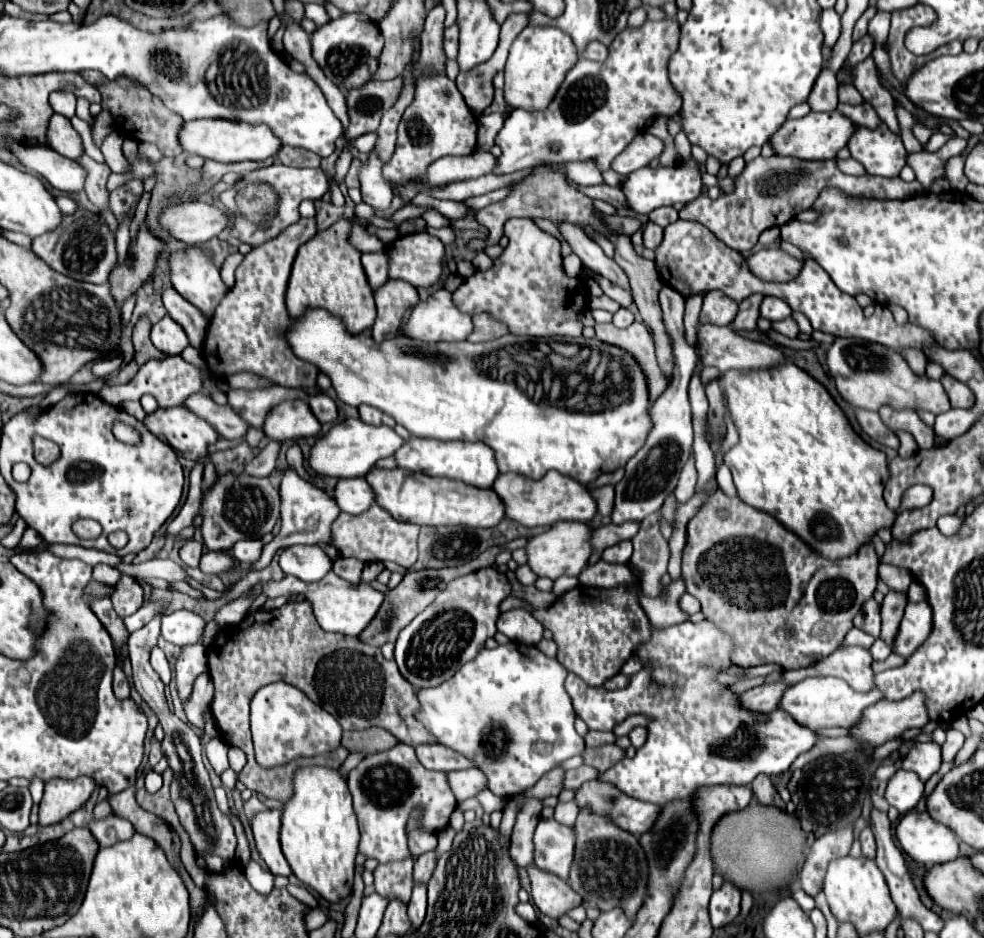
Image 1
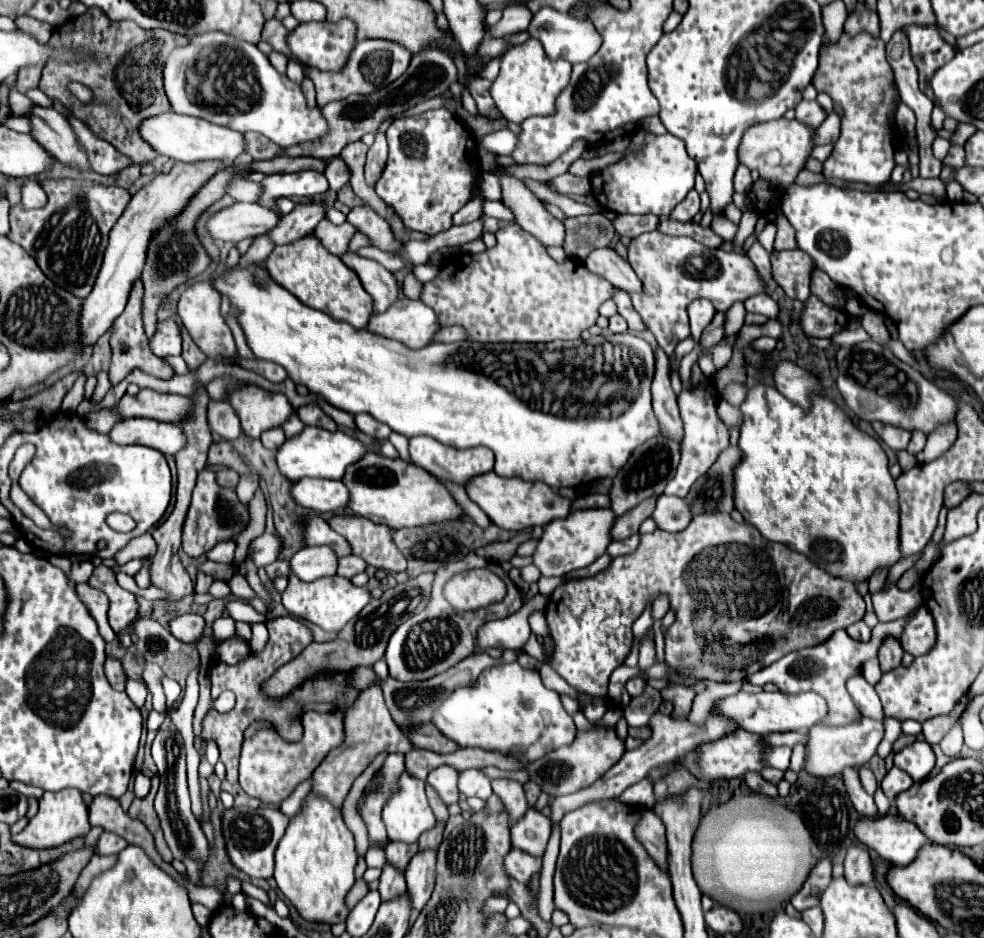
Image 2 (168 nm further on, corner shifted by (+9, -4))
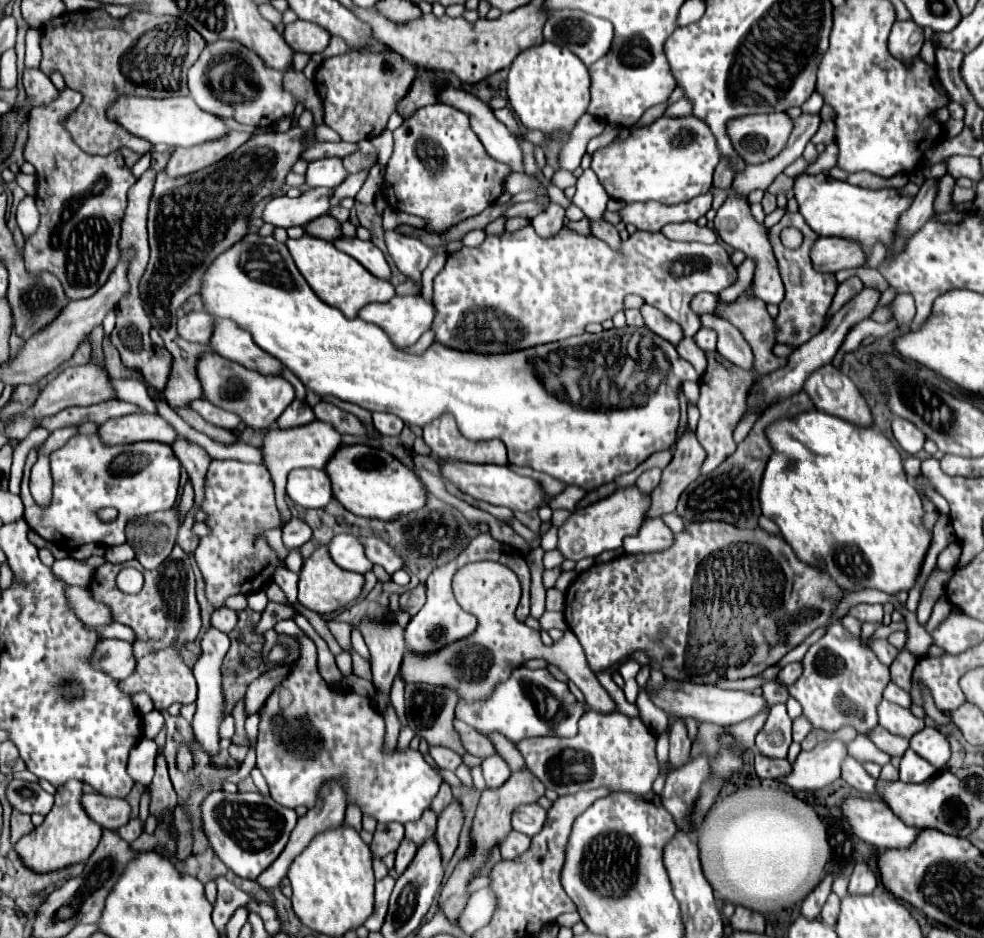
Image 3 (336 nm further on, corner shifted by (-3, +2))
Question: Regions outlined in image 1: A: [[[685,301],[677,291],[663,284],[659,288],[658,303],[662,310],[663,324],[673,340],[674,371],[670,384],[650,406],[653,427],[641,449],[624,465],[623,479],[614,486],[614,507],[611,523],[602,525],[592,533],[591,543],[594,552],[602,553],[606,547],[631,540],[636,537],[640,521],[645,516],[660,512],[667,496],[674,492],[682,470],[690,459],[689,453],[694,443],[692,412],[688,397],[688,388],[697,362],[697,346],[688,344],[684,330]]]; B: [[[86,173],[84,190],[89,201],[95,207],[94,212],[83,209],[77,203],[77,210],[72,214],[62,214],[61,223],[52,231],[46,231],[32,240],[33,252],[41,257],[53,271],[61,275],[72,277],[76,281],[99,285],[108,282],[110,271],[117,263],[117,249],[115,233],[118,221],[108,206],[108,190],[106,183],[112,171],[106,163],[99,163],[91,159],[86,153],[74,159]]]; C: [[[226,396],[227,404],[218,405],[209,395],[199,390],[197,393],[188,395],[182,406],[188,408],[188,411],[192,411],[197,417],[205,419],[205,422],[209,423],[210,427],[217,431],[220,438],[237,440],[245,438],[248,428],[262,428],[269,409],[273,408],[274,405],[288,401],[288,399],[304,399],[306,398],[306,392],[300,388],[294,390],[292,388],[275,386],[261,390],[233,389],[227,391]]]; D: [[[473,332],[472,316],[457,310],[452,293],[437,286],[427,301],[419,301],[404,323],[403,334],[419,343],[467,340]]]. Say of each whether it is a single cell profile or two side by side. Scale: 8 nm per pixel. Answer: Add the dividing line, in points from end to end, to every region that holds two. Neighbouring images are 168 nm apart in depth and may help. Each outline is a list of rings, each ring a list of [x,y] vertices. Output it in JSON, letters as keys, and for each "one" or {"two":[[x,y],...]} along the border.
{"A":{"two":[[611,522],[616,524],[626,520],[639,522]]},"B":{"two":[[95,211],[105,222],[114,234]]},"C":{"two":[[227,404],[238,415],[248,427]]},"D":"one"}

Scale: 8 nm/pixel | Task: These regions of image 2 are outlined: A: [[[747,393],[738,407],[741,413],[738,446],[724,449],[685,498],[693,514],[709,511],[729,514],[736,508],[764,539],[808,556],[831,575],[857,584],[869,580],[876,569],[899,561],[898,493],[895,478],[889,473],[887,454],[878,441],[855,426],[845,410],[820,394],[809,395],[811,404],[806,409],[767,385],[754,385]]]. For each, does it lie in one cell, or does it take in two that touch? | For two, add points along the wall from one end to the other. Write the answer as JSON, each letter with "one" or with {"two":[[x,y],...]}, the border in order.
{"A":{"two":[[737,446],[740,457],[732,468],[732,501],[735,507]]}}

